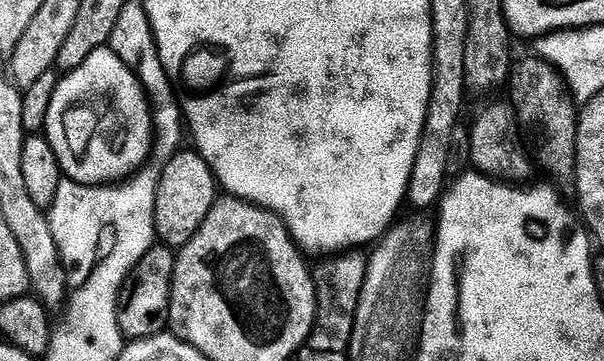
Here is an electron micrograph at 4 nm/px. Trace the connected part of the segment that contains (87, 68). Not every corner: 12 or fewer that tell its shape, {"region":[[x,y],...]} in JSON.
{"region":[[116,50],[60,80],[70,180],[146,166],[154,108]]}

